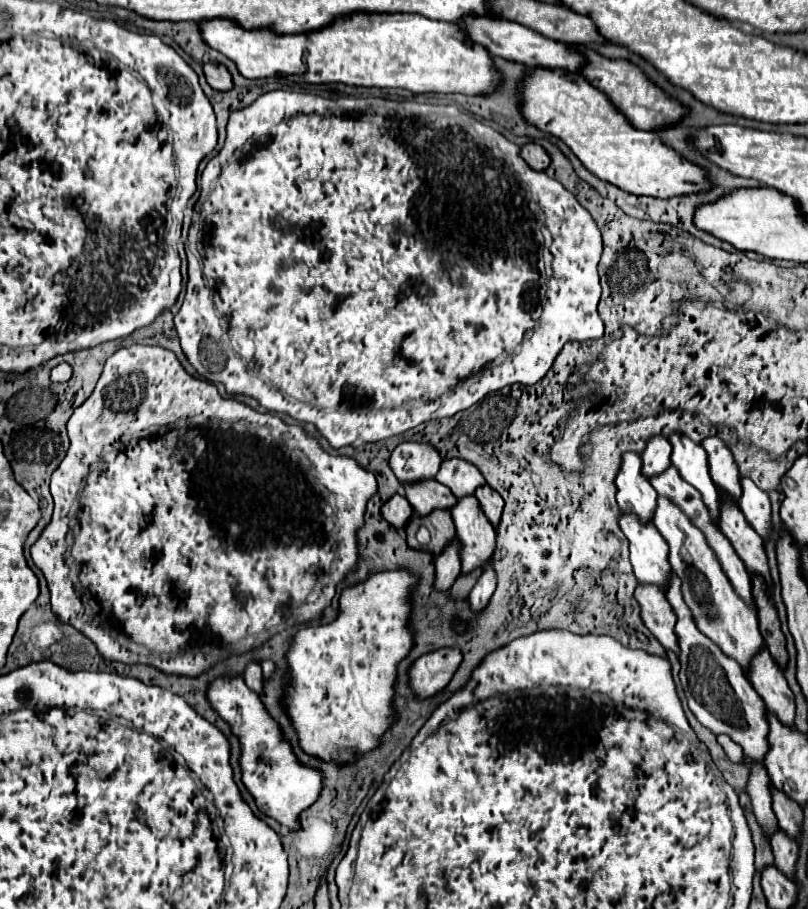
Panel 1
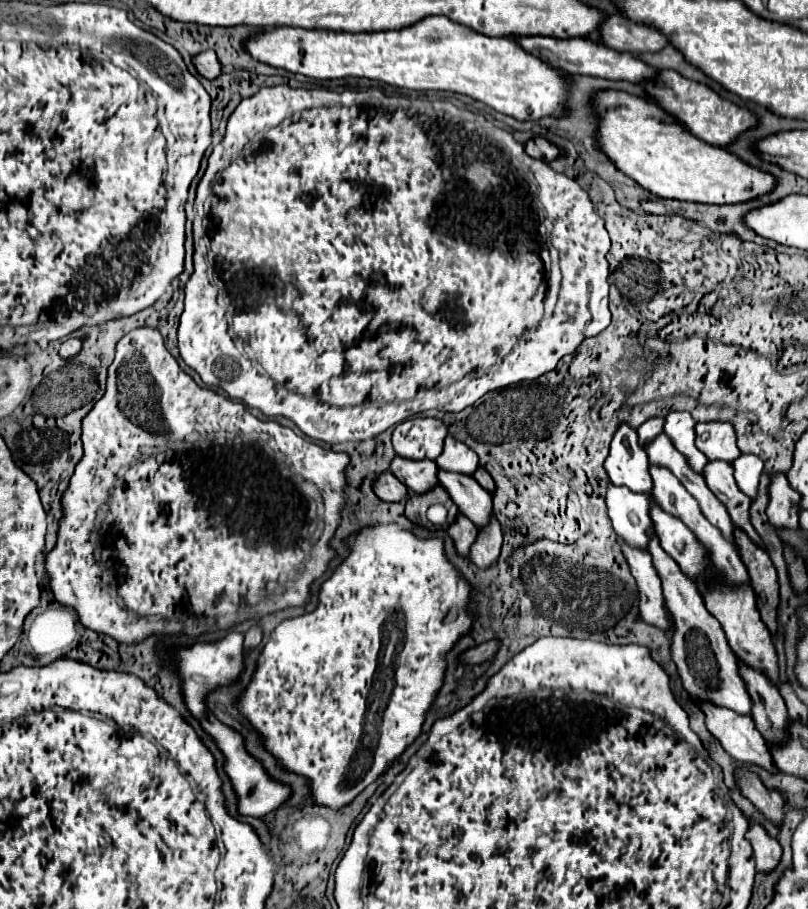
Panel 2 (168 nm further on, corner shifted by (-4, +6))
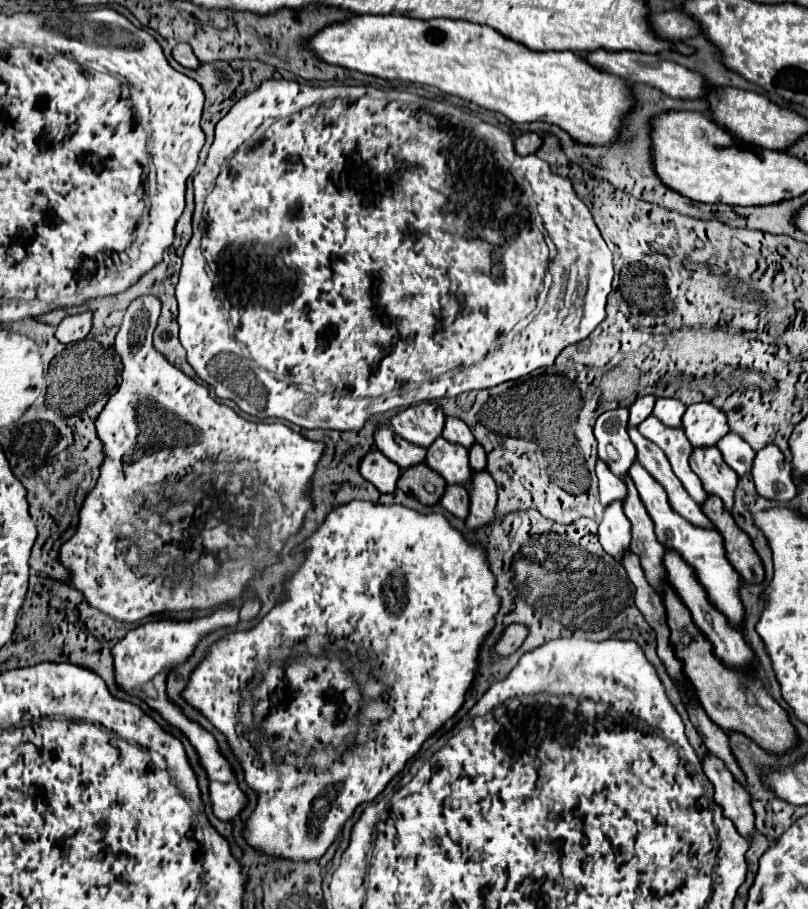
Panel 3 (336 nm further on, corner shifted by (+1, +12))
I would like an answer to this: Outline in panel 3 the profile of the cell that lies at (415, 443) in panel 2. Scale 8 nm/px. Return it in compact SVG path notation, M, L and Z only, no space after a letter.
M420 403L402 409L390 423L394 433L404 441L428 449L444 429L444 413L436 403Z

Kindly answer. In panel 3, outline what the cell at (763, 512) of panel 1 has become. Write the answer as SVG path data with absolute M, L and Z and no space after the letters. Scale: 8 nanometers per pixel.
M728 433L718 445L724 461L742 477L752 469L754 463L754 449L736 433Z

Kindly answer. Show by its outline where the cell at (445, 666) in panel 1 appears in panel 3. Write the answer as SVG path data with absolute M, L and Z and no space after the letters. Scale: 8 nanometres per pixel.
M508 625L506 629L504 629L504 633L500 635L500 639L496 641L496 653L498 655L512 655L520 645L522 645L522 641L526 639L526 627L522 627L522 625Z

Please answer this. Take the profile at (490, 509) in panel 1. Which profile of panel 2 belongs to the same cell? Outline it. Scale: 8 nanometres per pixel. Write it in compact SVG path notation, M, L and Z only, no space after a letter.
M479 467L475 473L473 473L473 477L479 481L479 485L481 487L485 487L489 493L493 493L495 491L495 483L493 483L493 479L491 479L491 475L483 469L483 467Z

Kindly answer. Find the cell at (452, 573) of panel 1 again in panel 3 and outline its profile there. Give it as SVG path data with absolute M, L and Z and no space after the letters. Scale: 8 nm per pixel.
M446 487L446 493L444 493L440 503L442 503L442 507L446 511L456 515L458 519L466 519L468 517L470 495L468 495L466 487Z

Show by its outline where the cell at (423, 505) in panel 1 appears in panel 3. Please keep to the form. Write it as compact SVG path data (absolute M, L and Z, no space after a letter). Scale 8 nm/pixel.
M390 425L380 427L376 431L376 447L390 459L394 461L400 471L406 471L408 467L414 467L418 463L422 463L426 459L426 449L424 447L416 447L404 439L400 439Z

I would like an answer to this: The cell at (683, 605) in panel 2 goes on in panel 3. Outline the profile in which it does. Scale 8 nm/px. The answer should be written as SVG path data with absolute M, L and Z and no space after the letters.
M626 477L624 483L628 485L628 497L624 501L624 513L632 523L630 547L632 547L632 553L636 553L640 557L640 563L642 563L642 569L646 573L648 583L660 595L660 591L664 591L664 583L670 583L666 567L664 567L666 549L658 543L658 539L654 535L654 523L652 523L644 503L640 501L632 479Z

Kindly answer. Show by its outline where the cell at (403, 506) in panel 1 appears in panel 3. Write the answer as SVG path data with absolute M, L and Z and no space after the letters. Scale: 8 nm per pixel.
M372 451L360 463L360 473L366 481L370 481L380 493L392 493L396 489L396 481L400 477L400 469L396 463L388 461L380 451Z

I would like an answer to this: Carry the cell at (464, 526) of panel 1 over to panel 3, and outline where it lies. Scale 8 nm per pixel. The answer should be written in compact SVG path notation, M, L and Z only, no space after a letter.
M440 437L428 447L426 465L442 475L448 485L468 485L472 479L472 469L468 467L468 451Z

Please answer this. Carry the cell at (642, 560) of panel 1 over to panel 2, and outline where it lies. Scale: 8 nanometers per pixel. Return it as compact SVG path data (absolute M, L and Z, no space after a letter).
M609 483L605 505L615 533L629 541L633 547L645 549L649 541L647 529L653 527L653 521L649 517L649 495L633 493L627 487Z

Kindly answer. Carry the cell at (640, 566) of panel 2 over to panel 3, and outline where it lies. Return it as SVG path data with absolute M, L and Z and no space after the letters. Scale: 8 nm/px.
M614 501L604 509L604 519L598 527L598 535L604 551L616 561L620 561L620 555L624 555L624 551L630 551L630 521L622 511L620 501Z

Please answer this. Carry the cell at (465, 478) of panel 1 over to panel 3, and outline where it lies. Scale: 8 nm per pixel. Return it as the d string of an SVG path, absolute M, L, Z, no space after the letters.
M448 417L446 419L446 425L444 425L444 431L442 431L442 437L448 439L450 443L456 443L456 445L462 445L466 449L472 447L474 443L474 437L468 429L468 425L456 417Z

